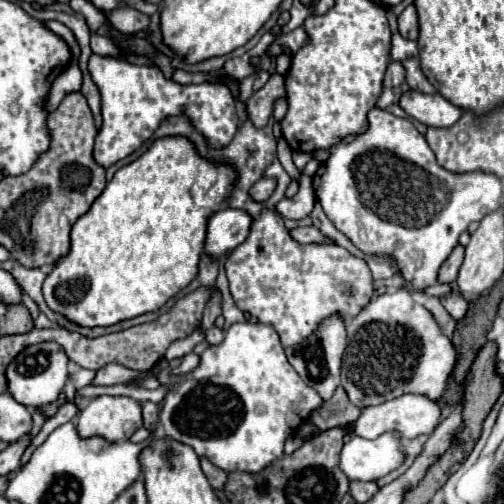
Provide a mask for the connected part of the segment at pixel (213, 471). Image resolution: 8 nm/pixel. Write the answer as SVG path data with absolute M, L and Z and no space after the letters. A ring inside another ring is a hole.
M200 459L200 461L202 461L202 471L204 471L204 475L208 477L210 485L212 485L214 489L222 491L222 489L224 489L224 485L226 485L226 479L228 479L226 471L218 469L218 467L216 467L216 465L212 465L208 459Z

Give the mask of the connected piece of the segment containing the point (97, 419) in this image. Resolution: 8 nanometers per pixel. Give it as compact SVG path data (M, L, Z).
M102 395L88 403L76 419L82 437L104 437L110 443L130 439L142 427L142 405L124 395Z

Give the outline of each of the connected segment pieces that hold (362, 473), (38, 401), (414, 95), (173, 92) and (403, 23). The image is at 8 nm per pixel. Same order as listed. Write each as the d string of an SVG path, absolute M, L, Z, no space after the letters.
M386 431L378 439L352 435L344 443L340 467L352 481L376 481L398 469L404 459L404 437L398 431Z
M54 341L30 345L28 349L16 355L16 359L8 365L6 375L8 375L8 393L12 393L16 401L20 401L26 407L48 405L58 399L68 381L68 355Z
M408 89L406 93L402 93L398 105L408 115L412 115L414 119L418 119L428 127L450 127L462 117L462 109L452 105L440 93L428 95L428 93Z
M94 53L88 59L88 71L102 95L104 123L96 137L94 159L104 167L110 167L138 151L160 123L172 115L186 115L192 127L204 135L212 149L222 149L234 139L238 129L236 99L222 83L180 85L166 79L156 65L134 65L124 57L102 57Z
M408 5L400 17L398 17L398 31L404 39L418 39L418 17L416 17L416 7Z

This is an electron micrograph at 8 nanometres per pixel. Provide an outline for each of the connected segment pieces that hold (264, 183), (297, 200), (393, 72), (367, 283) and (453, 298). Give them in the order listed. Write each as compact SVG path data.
M262 177L262 179L258 179L258 181L252 185L250 197L252 197L254 201L258 201L258 203L266 203L268 197L274 193L274 189L276 189L276 181Z
M302 173L300 191L292 199L278 201L276 211L286 219L304 219L306 215L310 215L314 203L316 203L316 197L314 197L314 191L312 191L312 179Z
M392 61L392 63L388 65L386 77L384 77L384 87L390 89L390 87L398 87L398 85L402 85L404 77L406 77L406 71L404 71L402 63L400 63L400 61Z
M264 207L260 215L252 219L246 241L228 255L224 267L238 309L250 313L260 323L272 325L284 349L294 347L300 341L306 341L322 321L334 315L338 315L344 321L356 317L370 303L374 295L372 273L364 259L354 257L340 245L302 245L294 241L288 229L284 227L284 219L276 211L270 211L268 207Z
M450 291L448 295L444 295L442 297L442 305L456 319L462 319L466 315L466 311L468 311L468 301L466 301L466 297L464 297L462 291Z

